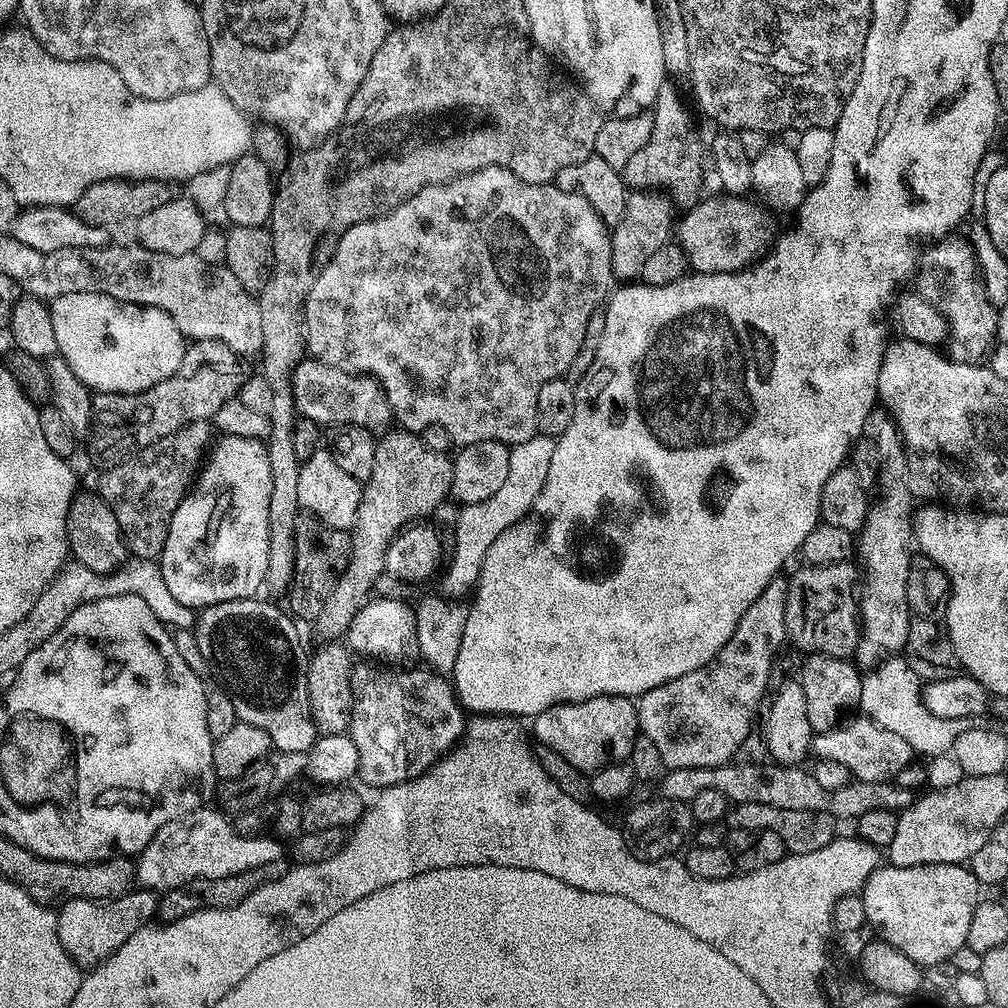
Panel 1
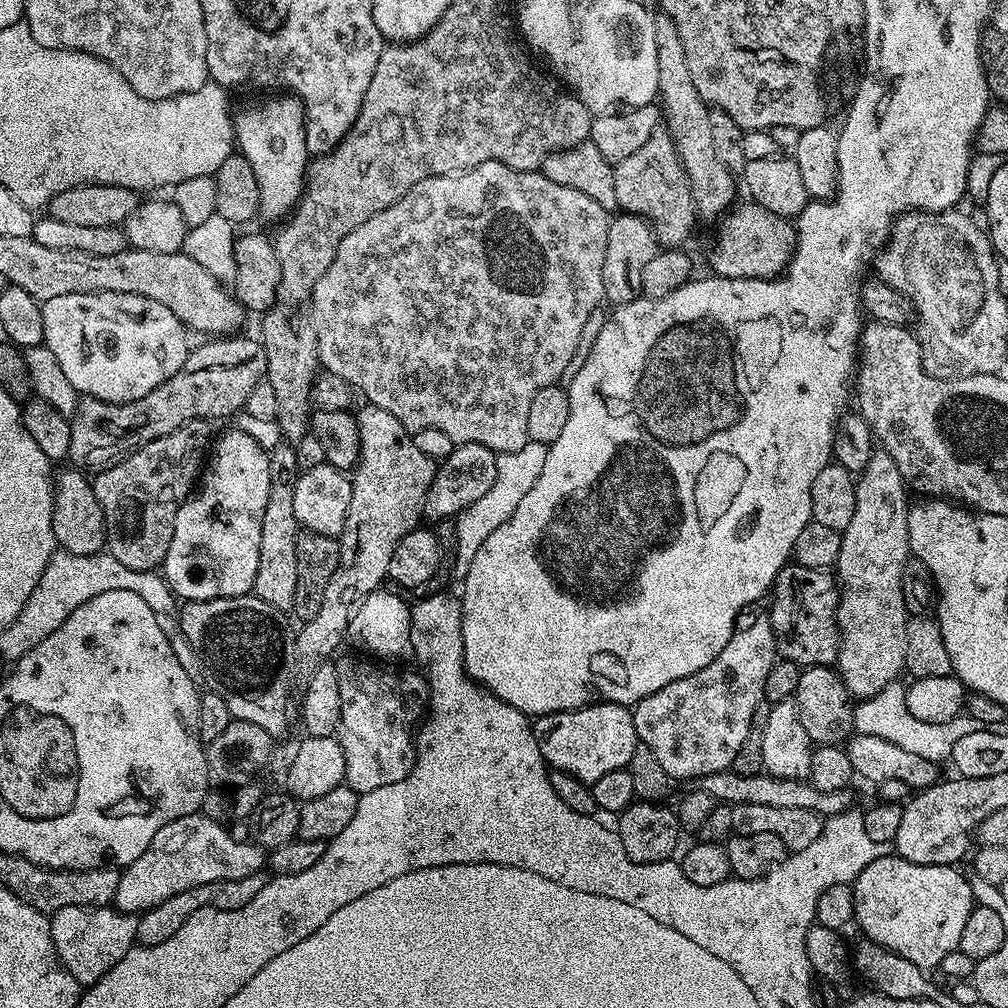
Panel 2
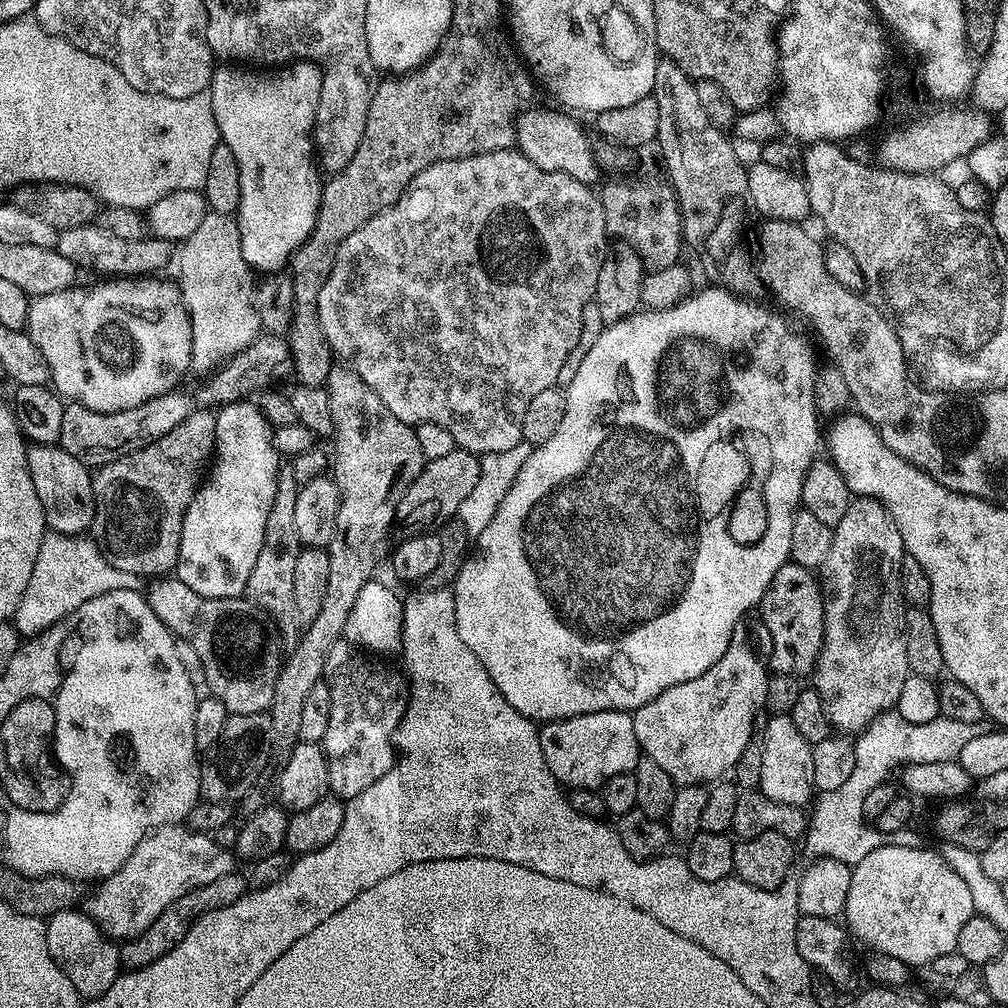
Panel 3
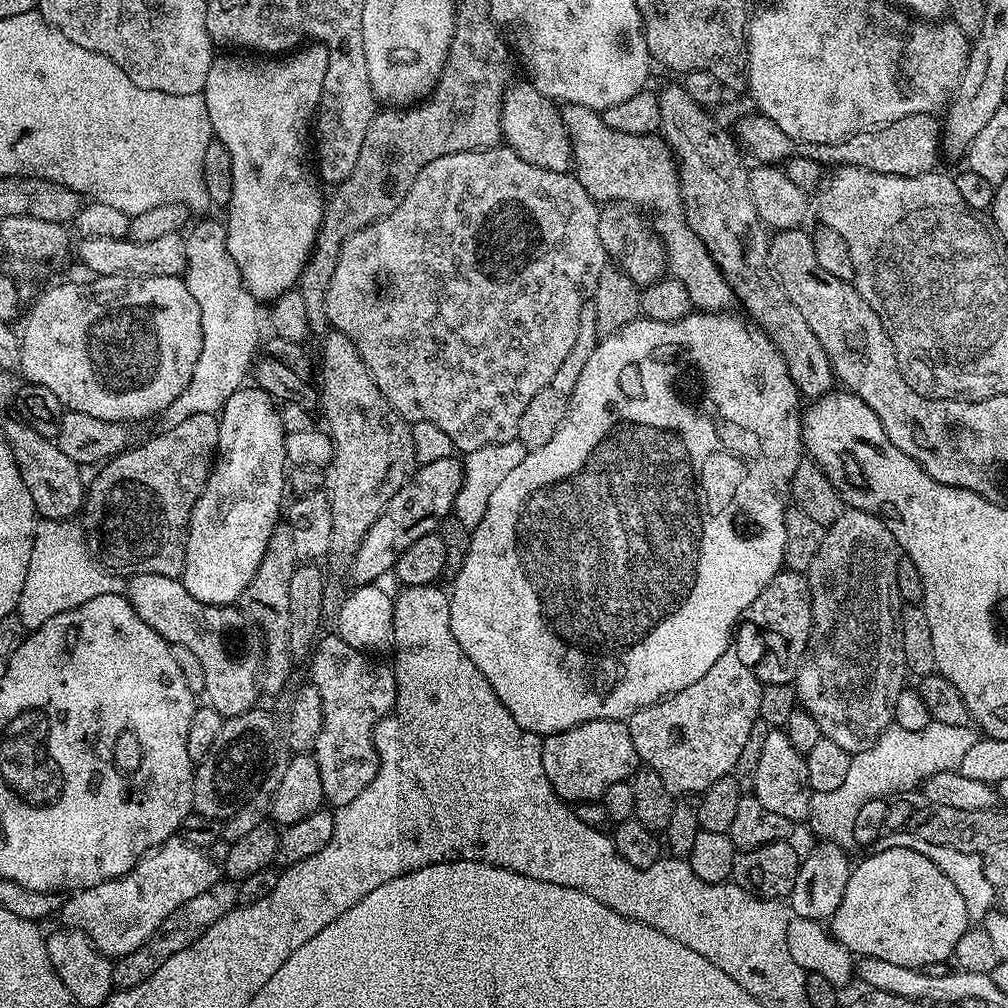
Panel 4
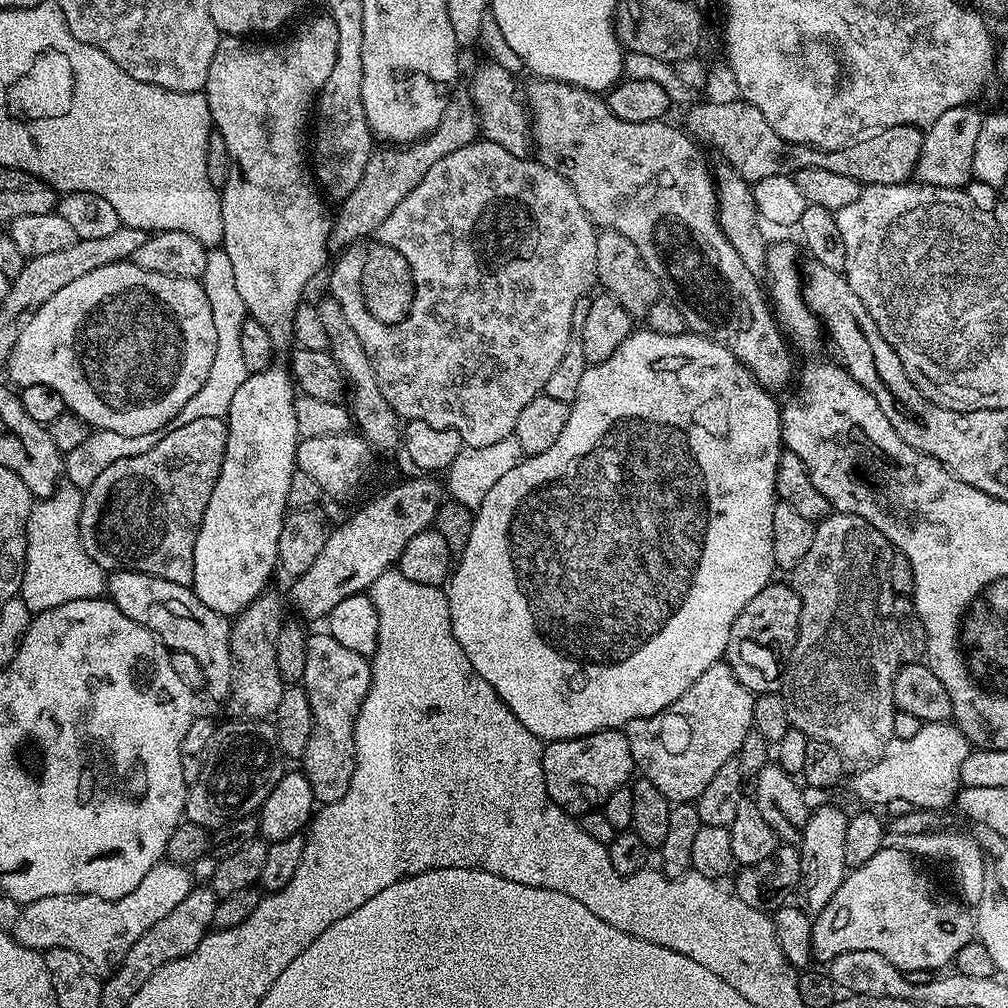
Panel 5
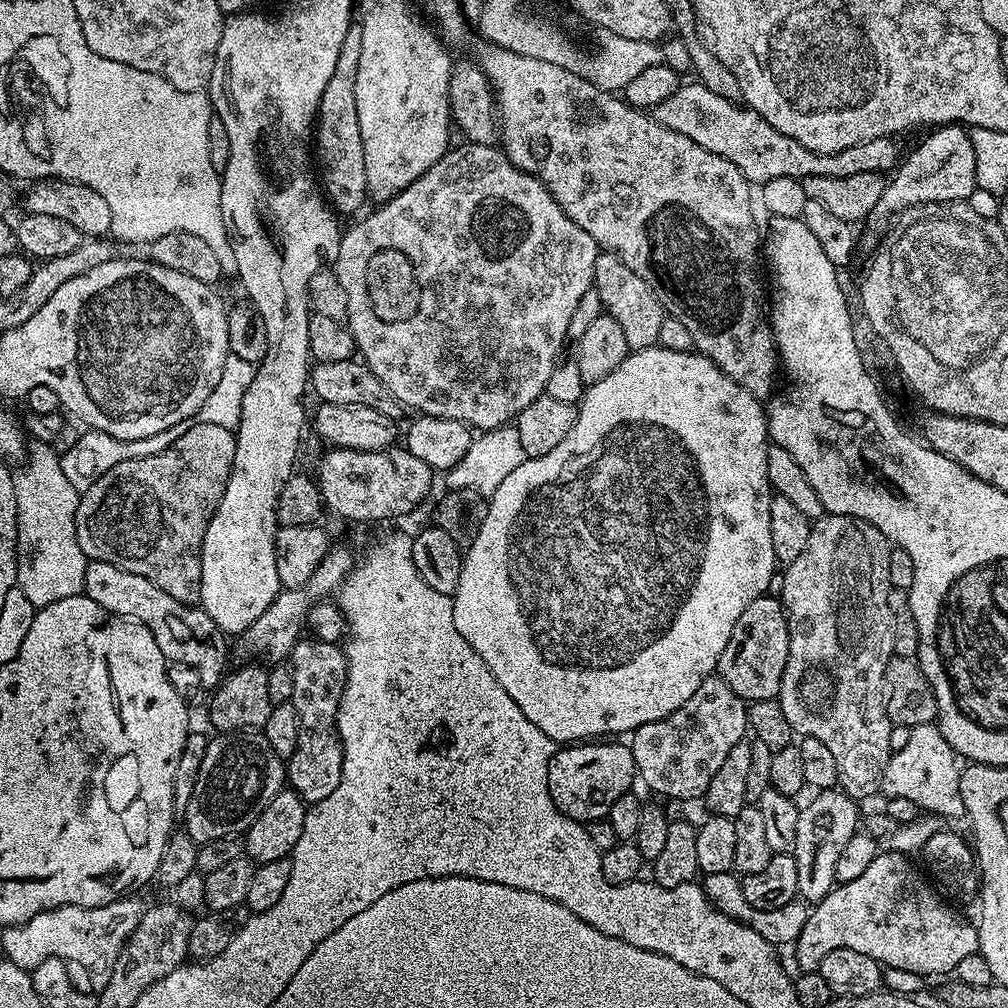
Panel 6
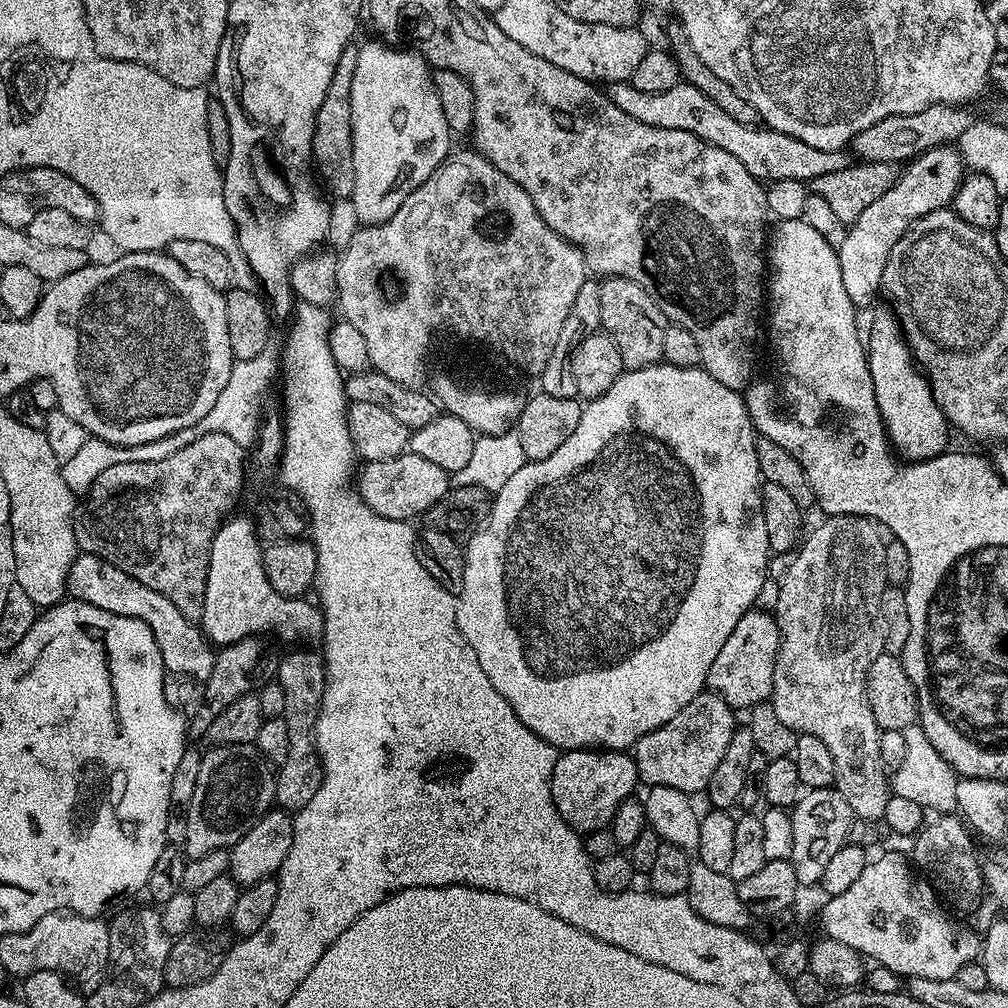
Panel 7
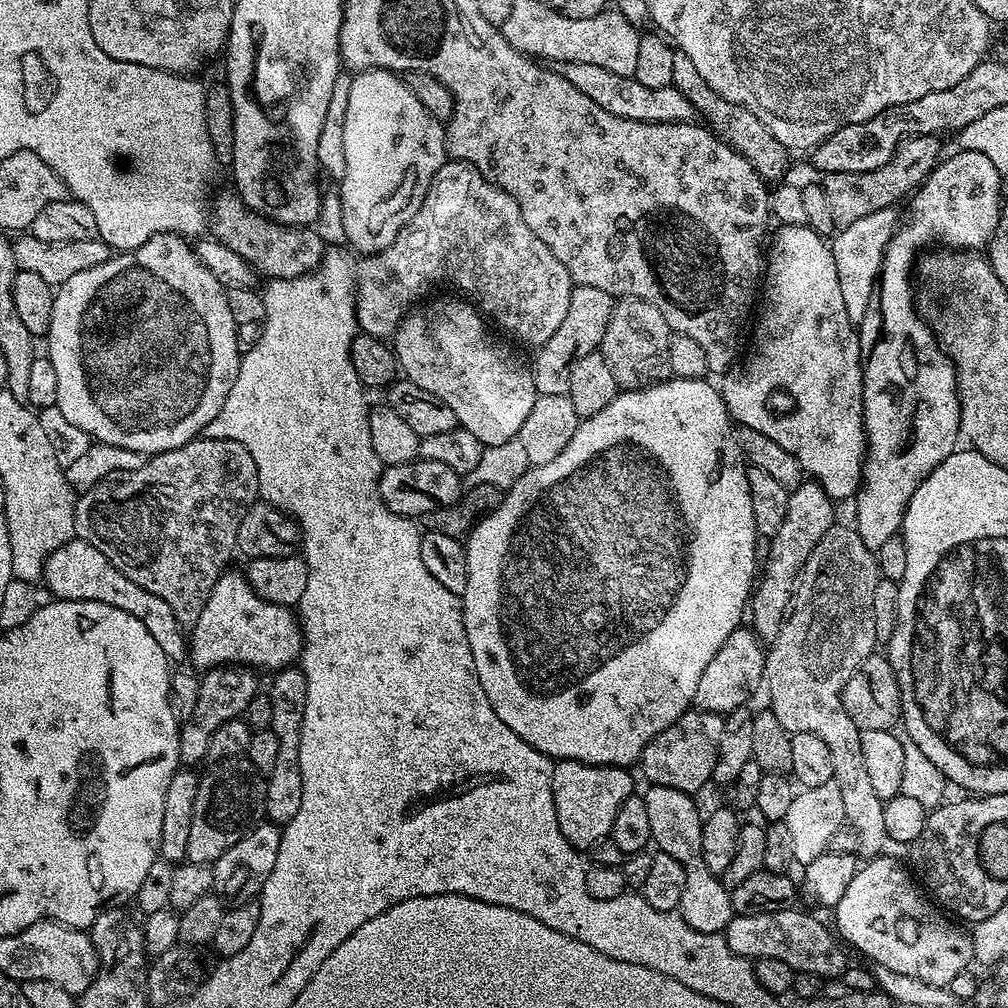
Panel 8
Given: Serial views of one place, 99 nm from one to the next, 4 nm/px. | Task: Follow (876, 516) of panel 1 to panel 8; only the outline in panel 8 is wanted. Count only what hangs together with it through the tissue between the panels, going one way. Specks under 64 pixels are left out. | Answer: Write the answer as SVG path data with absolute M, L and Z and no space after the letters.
M841 522L833 523L826 534L822 534L822 542L814 546L810 558L800 571L800 578L792 593L790 611L784 618L784 625L770 641L764 657L763 683L768 683L768 700L770 711L776 715L778 722L788 733L805 732L815 734L826 742L830 749L830 762L834 762L832 779L836 781L838 790L842 790L842 810L847 824L854 826L858 832L859 855L871 858L881 855L882 842L888 839L883 814L885 801L874 794L870 778L866 775L866 766L862 763L860 746L861 729L846 714L842 694L850 674L866 657L877 651L876 631L874 630L874 586L881 580L880 568L876 565L876 553L862 542L855 527L848 528Z

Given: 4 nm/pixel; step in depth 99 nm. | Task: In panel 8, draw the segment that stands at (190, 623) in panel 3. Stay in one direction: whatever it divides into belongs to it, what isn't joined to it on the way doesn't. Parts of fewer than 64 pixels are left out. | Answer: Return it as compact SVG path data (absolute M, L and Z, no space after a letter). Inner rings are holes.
M67 540L58 550L54 550L48 556L44 564L43 583L48 583L51 594L58 600L89 600L90 602L106 602L106 606L118 606L118 610L126 610L126 614L134 614L150 635L154 642L162 646L162 650L169 658L185 655L186 636L180 627L178 618L174 618L174 610L170 605L162 602L158 594L150 594L150 590L142 590L138 582L130 582L126 574L122 574L102 554L102 550L94 550L90 542L85 540ZM184 635L184 636L183 636Z

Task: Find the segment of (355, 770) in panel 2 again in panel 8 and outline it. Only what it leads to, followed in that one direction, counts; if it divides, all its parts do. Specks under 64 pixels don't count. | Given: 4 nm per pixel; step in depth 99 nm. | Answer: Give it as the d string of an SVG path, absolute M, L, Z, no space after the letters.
M289 666L281 668L275 673L270 689L270 718L271 731L274 738L278 738L278 758L274 762L274 770L267 773L264 786L263 815L271 823L283 826L298 814L300 805L300 791L302 790L302 774L298 762L300 749L300 731L302 730L302 714L306 710L306 678L299 667Z

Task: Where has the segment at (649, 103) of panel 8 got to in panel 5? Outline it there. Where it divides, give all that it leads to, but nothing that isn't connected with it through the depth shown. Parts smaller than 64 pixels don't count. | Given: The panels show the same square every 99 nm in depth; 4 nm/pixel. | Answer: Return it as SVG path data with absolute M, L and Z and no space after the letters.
M743 98L735 99L701 99L685 111L689 112L685 114L682 124L693 140L704 146L709 144L720 155L719 159L729 164L744 180L755 182L762 178L774 178L774 174L792 176L798 170L806 170L810 166L854 178L864 186L890 186L913 179L924 141L924 132L915 124L890 126L874 133L870 138L862 138L858 142L827 152L824 148L811 148L809 144L795 144L782 138L782 134L778 134L774 126L770 126L770 122L762 118L762 110L758 110L758 106Z

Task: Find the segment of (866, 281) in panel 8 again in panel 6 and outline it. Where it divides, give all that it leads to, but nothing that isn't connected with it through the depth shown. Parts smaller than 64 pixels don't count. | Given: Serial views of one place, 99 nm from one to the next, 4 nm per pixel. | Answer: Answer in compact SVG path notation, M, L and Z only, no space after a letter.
M955 122L936 126L912 153L901 159L885 183L875 215L895 217L916 204L941 204L951 200L967 201L976 191L975 154L969 129Z

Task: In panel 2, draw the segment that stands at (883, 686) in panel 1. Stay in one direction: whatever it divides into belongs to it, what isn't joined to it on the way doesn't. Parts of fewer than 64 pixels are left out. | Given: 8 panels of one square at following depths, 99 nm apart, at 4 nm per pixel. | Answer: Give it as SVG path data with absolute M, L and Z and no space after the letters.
M897 682L878 690L878 694L861 699L855 705L852 714L855 731L862 736L877 736L886 738L886 742L894 742L894 746L902 746L902 750L910 750L921 758L930 758L937 762L947 761L952 755L958 738L965 734L974 734L985 728L985 724L978 722L971 714L961 714L950 722L921 722L914 718L910 710L906 710L906 688Z

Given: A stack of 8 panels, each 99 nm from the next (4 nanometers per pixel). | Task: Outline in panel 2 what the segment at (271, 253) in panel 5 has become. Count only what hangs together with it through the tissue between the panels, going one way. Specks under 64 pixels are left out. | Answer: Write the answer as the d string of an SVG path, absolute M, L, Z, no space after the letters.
M276 94L273 100L252 104L237 111L234 116L236 144L239 155L254 166L254 178L258 178L260 195L259 215L284 218L295 208L304 193L306 169L310 153L304 137L304 106L292 94Z

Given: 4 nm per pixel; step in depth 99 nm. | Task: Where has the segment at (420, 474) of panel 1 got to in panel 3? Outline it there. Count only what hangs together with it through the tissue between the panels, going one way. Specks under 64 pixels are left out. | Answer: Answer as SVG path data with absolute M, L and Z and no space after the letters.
M333 366L326 387L336 426L336 456L334 452L330 472L340 491L334 538L326 549L330 558L330 579L326 582L326 599L322 601L322 610L318 610L318 618L306 625L300 641L293 646L292 652L290 648L281 663L270 709L270 754L264 764L263 782L253 786L243 798L245 817L273 803L273 785L282 770L286 769L296 744L301 742L299 730L306 698L314 684L322 680L330 650L343 637L346 618L350 618L350 610L354 610L358 590L362 590L362 586L377 575L376 567L383 556L385 559L390 548L388 535L392 532L392 524L397 523L398 506L418 474L422 474L426 463L418 447L415 427L399 421L386 408L382 398L378 398L378 394L374 394L374 390L370 390L370 386L366 386L366 382L362 382L362 378L358 378L351 368Z

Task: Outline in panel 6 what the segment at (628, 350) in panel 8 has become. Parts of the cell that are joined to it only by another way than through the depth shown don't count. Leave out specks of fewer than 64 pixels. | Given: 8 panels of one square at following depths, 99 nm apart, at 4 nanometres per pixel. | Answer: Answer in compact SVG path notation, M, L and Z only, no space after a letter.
M601 251L596 258L594 266L593 285L598 290L598 298L602 298L604 312L622 326L622 335L626 337L629 349L650 348L659 345L658 330L662 330L662 322L666 315L663 306L658 302L654 290L622 262L620 256L612 252Z

